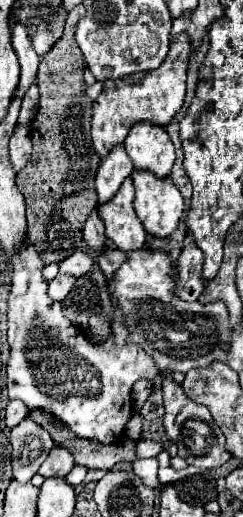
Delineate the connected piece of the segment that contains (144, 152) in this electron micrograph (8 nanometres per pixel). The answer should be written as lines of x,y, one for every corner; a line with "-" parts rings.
137,122
129,130
125,150
137,170
151,170
159,178
169,176
175,162
175,148
169,134
165,128
149,122

